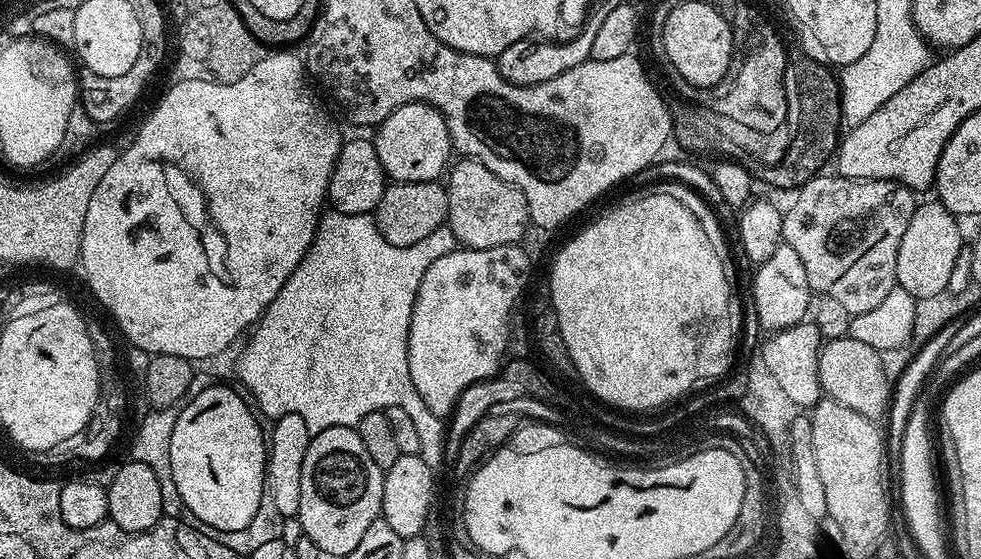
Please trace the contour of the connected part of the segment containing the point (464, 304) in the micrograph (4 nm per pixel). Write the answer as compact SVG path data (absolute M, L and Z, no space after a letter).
M520 244L494 246L486 250L461 247L446 254L446 258L438 258L438 262L434 262L426 274L422 274L410 318L408 361L414 388L434 415L451 417L456 401L471 384L489 380L500 371L507 353L512 312L517 307L521 299L519 296L524 292L524 283L528 280L528 256L522 249Z

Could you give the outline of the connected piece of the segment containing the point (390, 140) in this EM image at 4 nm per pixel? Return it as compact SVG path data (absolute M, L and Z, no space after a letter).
M429 104L398 106L398 110L394 110L383 122L375 125L374 132L378 162L382 162L385 177L398 184L440 180L454 156L446 118Z

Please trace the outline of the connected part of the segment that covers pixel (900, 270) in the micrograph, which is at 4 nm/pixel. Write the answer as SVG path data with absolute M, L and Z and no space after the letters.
M929 198L925 204L924 201L917 203L910 226L906 226L906 234L902 234L902 246L898 246L897 285L917 300L948 291L950 274L954 270L954 262L958 262L961 247L958 222L952 212L935 198Z

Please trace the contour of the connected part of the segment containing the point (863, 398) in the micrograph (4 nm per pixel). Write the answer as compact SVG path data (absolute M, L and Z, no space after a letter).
M847 334L837 335L829 344L827 341L820 349L818 378L827 399L858 410L868 420L879 421L889 411L890 378L884 369L884 357L874 346L866 346L866 342L858 342Z

